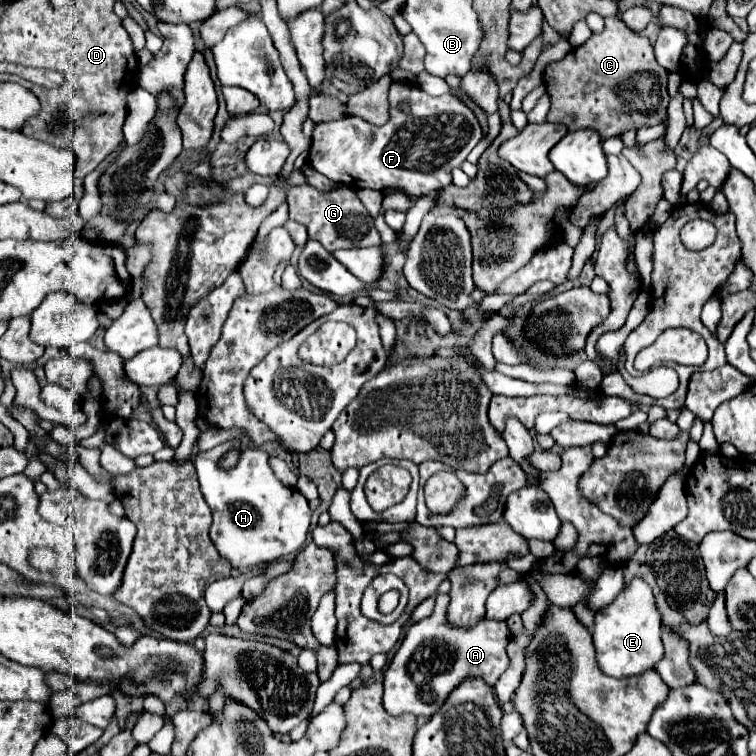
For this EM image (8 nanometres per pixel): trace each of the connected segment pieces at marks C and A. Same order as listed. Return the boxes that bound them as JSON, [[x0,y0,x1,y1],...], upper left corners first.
[[543,17,667,139],[383,593,509,717]]

